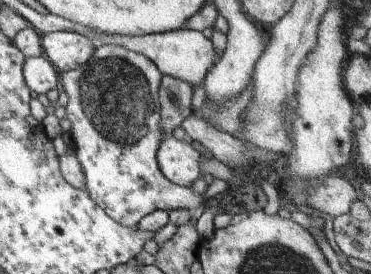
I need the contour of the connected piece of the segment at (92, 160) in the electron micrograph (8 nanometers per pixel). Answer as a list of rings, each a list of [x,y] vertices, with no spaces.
[[[102,45],[93,52],[93,55],[88,59],[88,62],[85,62],[82,66],[76,67],[75,69],[62,72],[60,76],[64,87],[63,90],[68,95],[68,102],[65,109],[67,112],[67,118],[72,123],[72,131],[70,134],[77,146],[77,151],[74,154],[78,157],[85,174],[84,190],[90,197],[92,197],[92,200],[96,202],[98,206],[101,206],[104,209],[104,212],[106,212],[112,220],[119,222],[125,227],[136,228],[138,222],[140,222],[146,214],[150,214],[150,212],[154,212],[154,210],[194,210],[198,208],[203,201],[207,202],[205,196],[196,192],[194,189],[191,189],[190,187],[181,187],[180,185],[170,182],[159,169],[157,152],[162,141],[161,134],[163,133],[161,128],[158,127],[160,108],[159,88],[163,75],[164,74],[162,74],[156,64],[152,62],[152,59],[148,58],[145,54],[128,50],[122,45]]]

